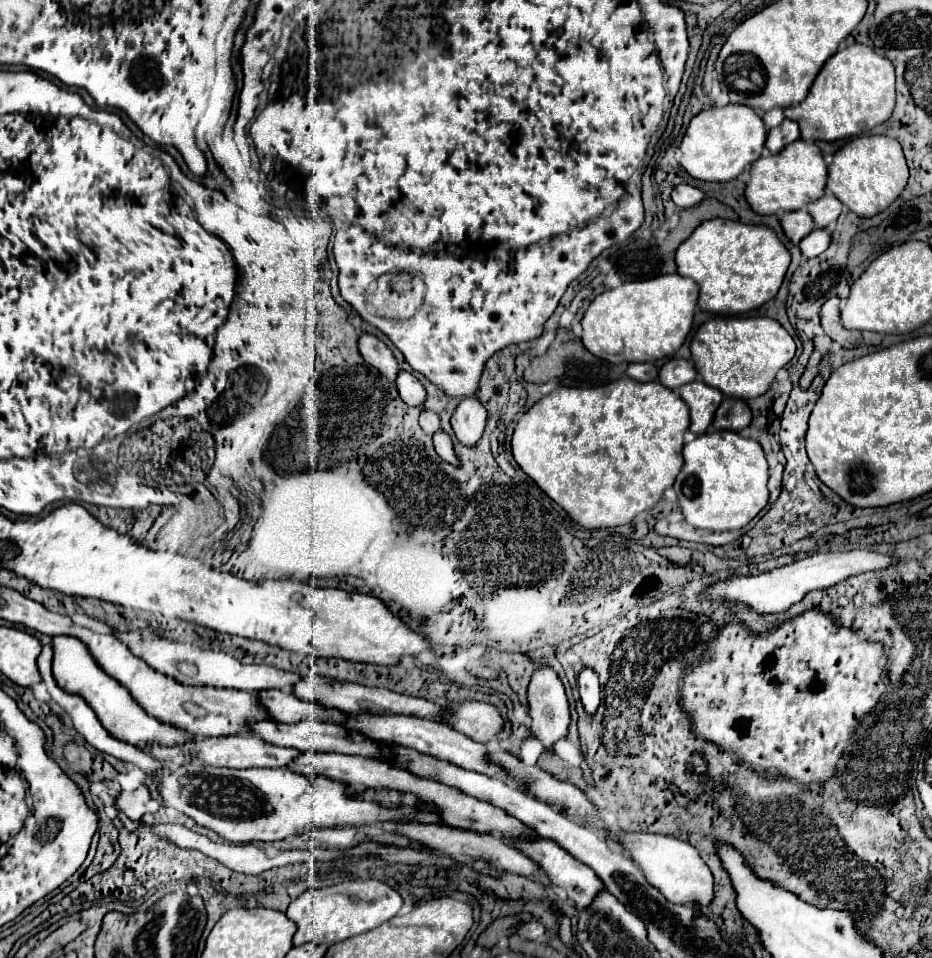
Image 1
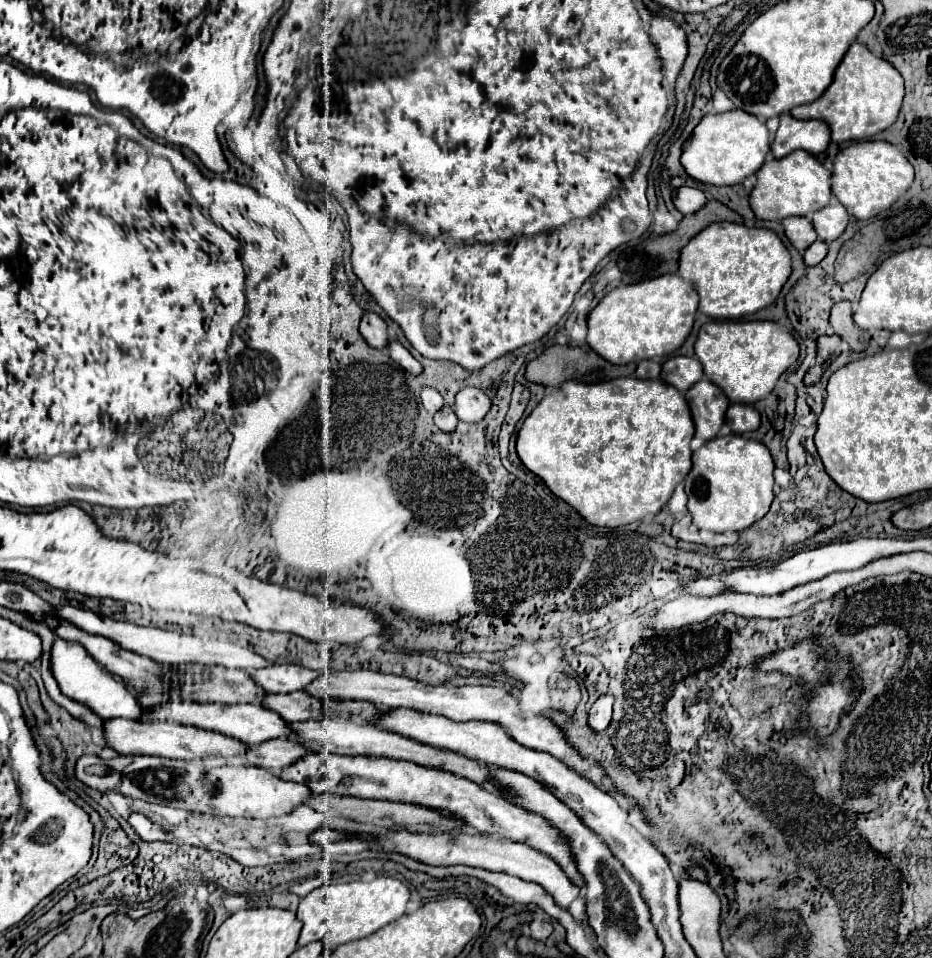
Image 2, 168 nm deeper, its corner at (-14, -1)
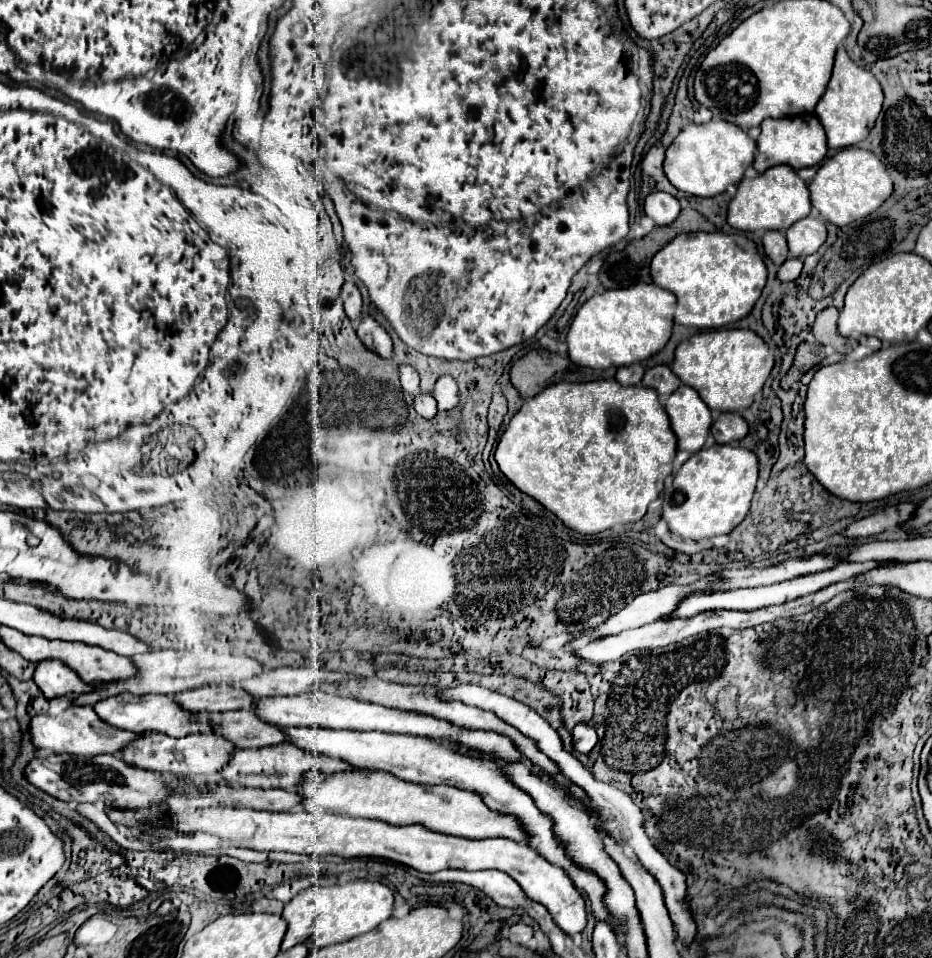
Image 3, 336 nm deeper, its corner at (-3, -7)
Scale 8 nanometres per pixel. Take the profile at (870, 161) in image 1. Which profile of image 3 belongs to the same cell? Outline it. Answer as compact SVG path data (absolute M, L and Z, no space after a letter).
M862 148L840 150L836 156L820 166L808 188L812 206L816 206L820 214L836 226L846 226L858 218L876 212L894 190L892 176L888 176L888 168L884 168L882 160L874 152Z

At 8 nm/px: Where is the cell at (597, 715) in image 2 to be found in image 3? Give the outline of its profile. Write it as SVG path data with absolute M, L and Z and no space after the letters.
M576 724L576 728L572 730L572 736L574 736L574 748L582 754L588 754L598 740L598 734L592 728L592 724Z

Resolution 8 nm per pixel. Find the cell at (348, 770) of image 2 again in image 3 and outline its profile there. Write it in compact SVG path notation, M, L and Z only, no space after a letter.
M280 744L260 750L236 750L232 756L232 762L222 770L224 780L236 784L236 786L248 786L248 788L284 788L284 790L296 790L296 784L300 784L300 776L310 770L322 770L322 772L352 772L352 764L346 760L332 760L332 756L312 756L312 752L300 752L300 748L292 748L292 744Z

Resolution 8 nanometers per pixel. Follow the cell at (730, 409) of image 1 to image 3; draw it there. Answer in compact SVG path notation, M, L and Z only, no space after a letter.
M724 412L712 424L712 436L716 444L730 444L734 440L742 440L748 434L748 424L740 414Z

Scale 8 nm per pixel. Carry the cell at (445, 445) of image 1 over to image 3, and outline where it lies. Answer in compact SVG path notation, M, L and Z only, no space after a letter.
M428 394L418 396L418 398L414 400L414 408L416 408L416 412L418 412L422 418L426 418L426 420L432 420L432 418L438 414L436 400L434 400L432 396L428 396Z

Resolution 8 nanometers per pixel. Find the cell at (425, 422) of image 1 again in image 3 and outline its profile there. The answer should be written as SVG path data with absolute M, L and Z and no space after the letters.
M402 366L402 368L400 368L400 382L402 382L402 388L404 388L412 398L416 398L416 396L422 394L418 372L416 372L412 366Z

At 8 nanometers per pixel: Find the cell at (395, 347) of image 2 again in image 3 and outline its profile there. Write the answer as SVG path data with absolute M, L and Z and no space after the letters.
M362 316L358 328L356 328L356 334L358 338L362 340L362 344L376 352L378 356L382 358L392 358L394 356L394 350L392 350L392 338L388 336L388 332L378 324L374 322L370 316Z

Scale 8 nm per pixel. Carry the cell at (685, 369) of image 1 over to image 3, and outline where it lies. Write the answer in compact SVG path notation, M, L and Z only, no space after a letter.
M654 366L654 368L646 370L646 374L642 378L642 384L646 388L656 390L660 400L664 402L682 382L680 382L680 378L668 366Z

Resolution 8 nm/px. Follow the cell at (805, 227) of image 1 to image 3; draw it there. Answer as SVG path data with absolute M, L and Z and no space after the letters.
M768 230L762 236L762 242L764 242L764 252L768 254L768 258L776 266L780 266L780 264L786 262L786 258L788 258L788 242L786 242L784 232L780 232L780 230Z

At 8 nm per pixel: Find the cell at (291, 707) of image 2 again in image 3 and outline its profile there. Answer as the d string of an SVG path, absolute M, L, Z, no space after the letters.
M202 686L198 690L176 694L174 700L192 712L228 712L254 708L258 696L230 686Z

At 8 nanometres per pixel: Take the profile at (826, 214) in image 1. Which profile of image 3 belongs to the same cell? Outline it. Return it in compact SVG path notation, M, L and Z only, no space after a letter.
M812 216L798 220L786 230L790 254L796 258L806 258L814 254L826 242L826 236L828 236L828 230L824 220L818 220Z

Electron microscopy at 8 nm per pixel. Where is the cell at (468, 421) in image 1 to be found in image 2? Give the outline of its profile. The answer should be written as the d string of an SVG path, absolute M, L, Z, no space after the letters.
M467 386L455 394L455 414L463 422L479 422L489 408L491 400L479 388Z

